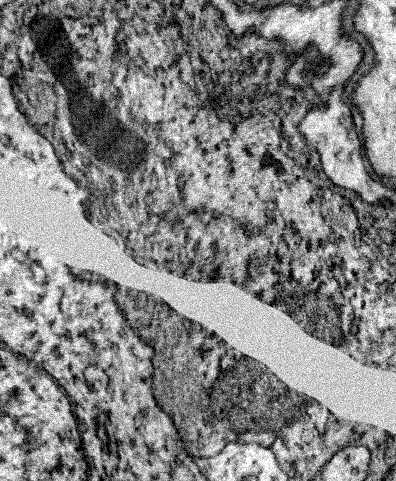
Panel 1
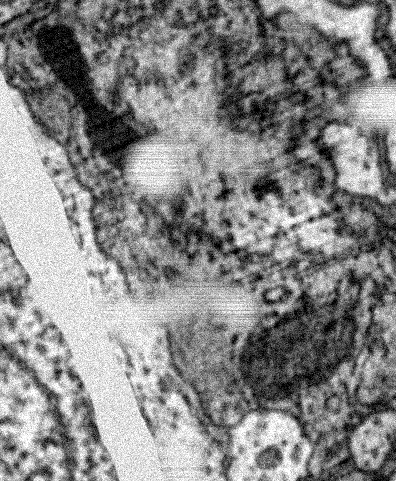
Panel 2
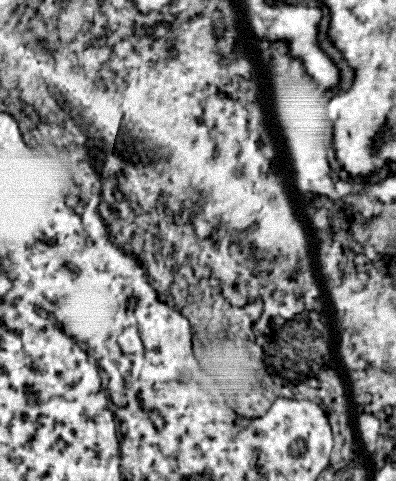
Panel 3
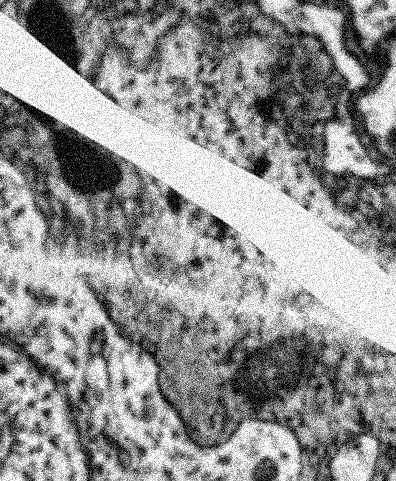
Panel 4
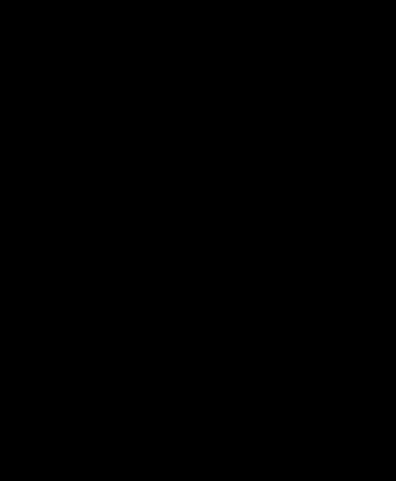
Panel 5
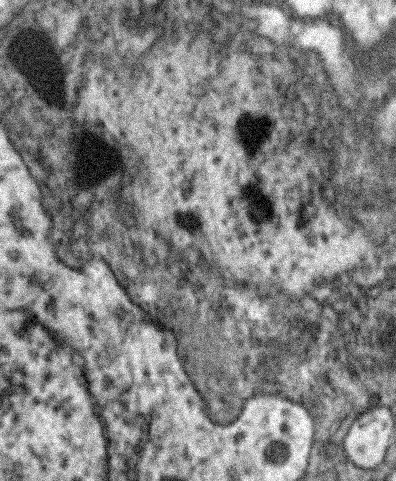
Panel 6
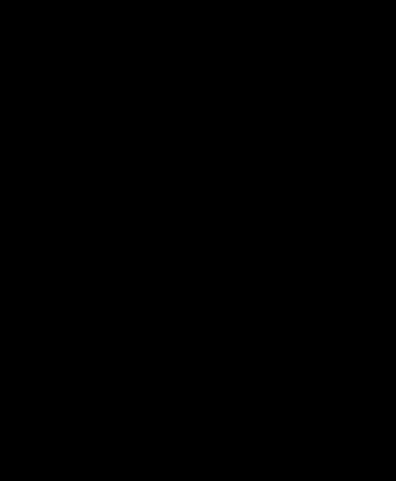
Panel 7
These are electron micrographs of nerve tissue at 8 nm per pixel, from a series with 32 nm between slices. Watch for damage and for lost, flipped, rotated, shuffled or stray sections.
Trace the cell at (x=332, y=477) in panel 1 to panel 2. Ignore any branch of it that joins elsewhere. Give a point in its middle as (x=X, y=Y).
(x=371, y=443)

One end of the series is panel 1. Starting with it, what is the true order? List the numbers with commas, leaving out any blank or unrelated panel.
1, 2, 3, 4, 6

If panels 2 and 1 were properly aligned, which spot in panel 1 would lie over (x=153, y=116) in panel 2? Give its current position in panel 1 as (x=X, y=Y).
(x=144, y=105)

